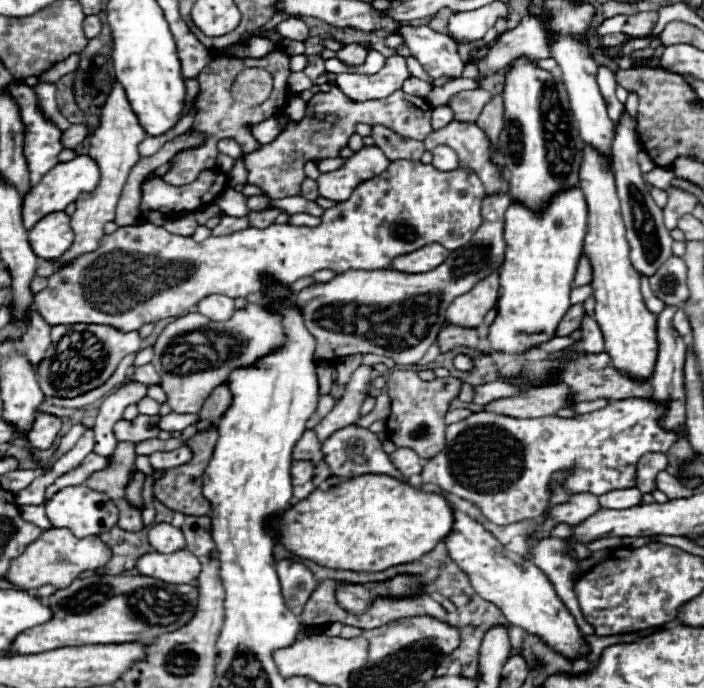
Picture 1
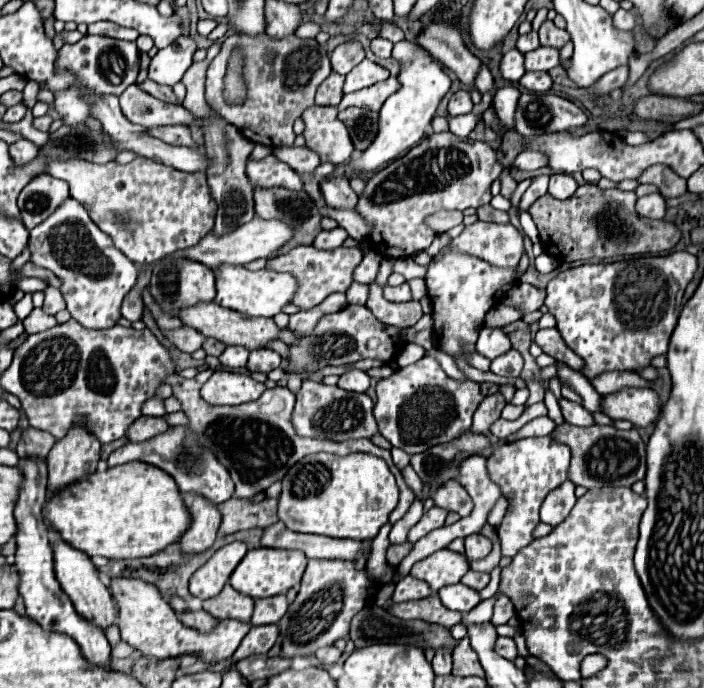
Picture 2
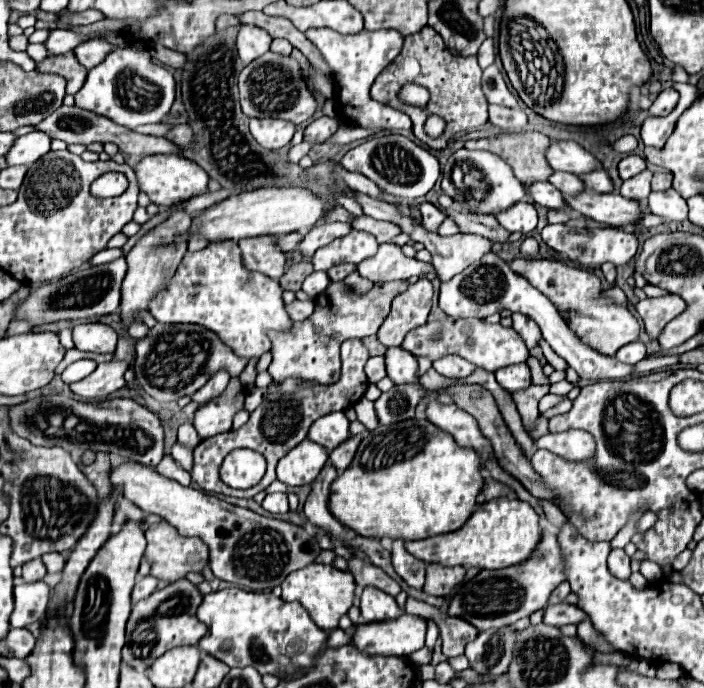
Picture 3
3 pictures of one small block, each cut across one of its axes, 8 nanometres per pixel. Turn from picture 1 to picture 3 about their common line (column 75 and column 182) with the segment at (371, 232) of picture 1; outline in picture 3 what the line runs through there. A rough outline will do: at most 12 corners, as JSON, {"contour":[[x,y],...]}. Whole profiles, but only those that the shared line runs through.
{"contour":[[230,240],[188,252],[150,302],[162,324],[200,324],[238,356],[286,332],[280,284]]}

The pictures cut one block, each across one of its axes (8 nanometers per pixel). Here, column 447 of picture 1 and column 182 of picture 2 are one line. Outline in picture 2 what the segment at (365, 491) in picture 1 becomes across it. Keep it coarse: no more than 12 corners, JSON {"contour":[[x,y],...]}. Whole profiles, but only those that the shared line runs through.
{"contour":[[122,464],[52,496],[44,520],[110,560],[192,522],[172,476]]}

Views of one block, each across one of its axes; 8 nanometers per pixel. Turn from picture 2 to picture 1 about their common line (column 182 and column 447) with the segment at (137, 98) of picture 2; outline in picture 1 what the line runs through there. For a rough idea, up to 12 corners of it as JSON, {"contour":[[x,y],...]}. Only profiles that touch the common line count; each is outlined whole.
{"contour":[[452,108],[432,110],[432,128],[444,128],[454,120]]}

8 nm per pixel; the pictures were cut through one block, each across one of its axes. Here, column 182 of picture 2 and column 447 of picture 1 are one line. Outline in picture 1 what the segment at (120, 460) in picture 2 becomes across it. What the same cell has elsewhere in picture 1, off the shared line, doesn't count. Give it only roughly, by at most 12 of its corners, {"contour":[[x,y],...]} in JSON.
{"contour":[[664,404],[578,418],[478,412],[446,428],[422,484],[494,524],[540,516],[550,480],[602,496],[668,452]]}

